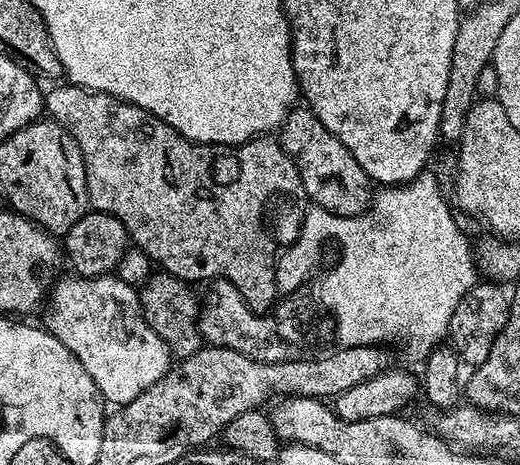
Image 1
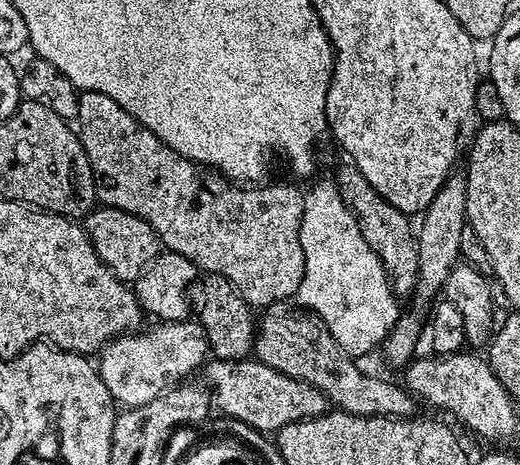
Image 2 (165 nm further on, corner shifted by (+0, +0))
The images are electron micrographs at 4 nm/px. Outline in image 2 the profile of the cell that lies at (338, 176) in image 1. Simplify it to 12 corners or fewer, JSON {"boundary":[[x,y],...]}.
{"boundary":[[354,166],[334,176],[397,297],[411,297],[418,246],[398,210]]}

